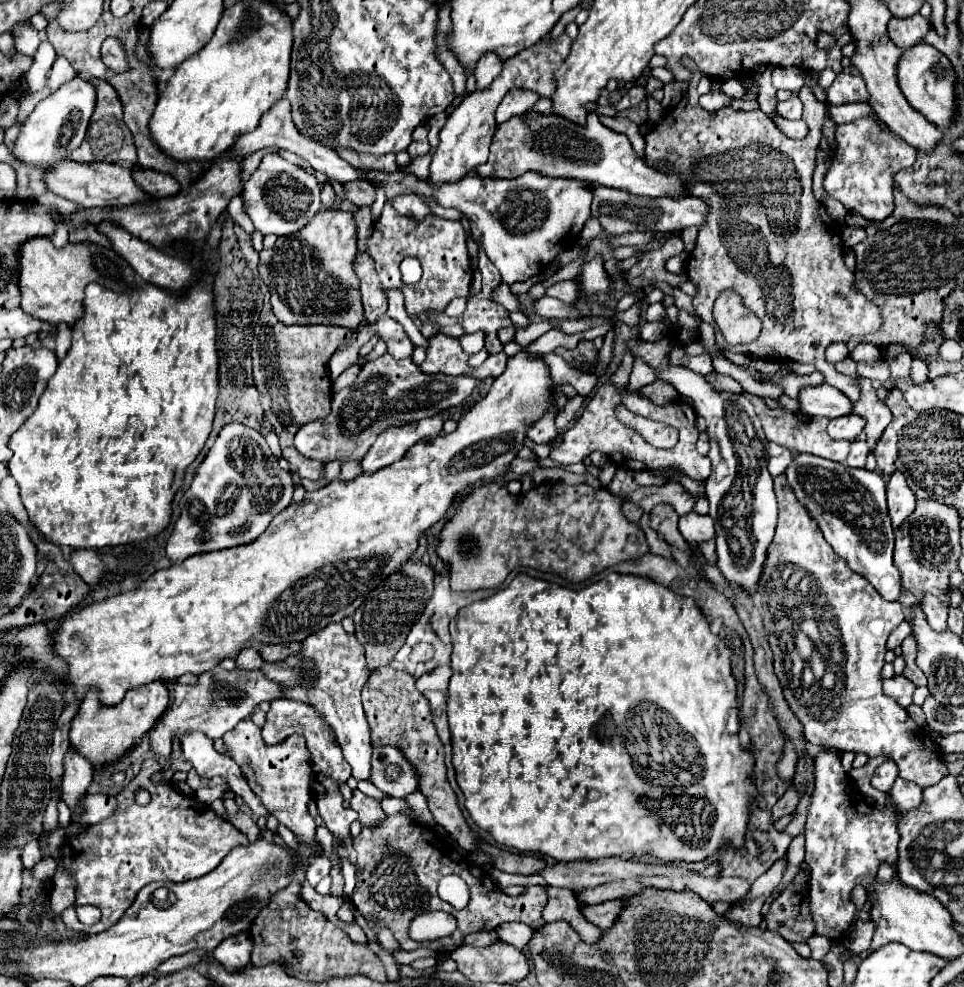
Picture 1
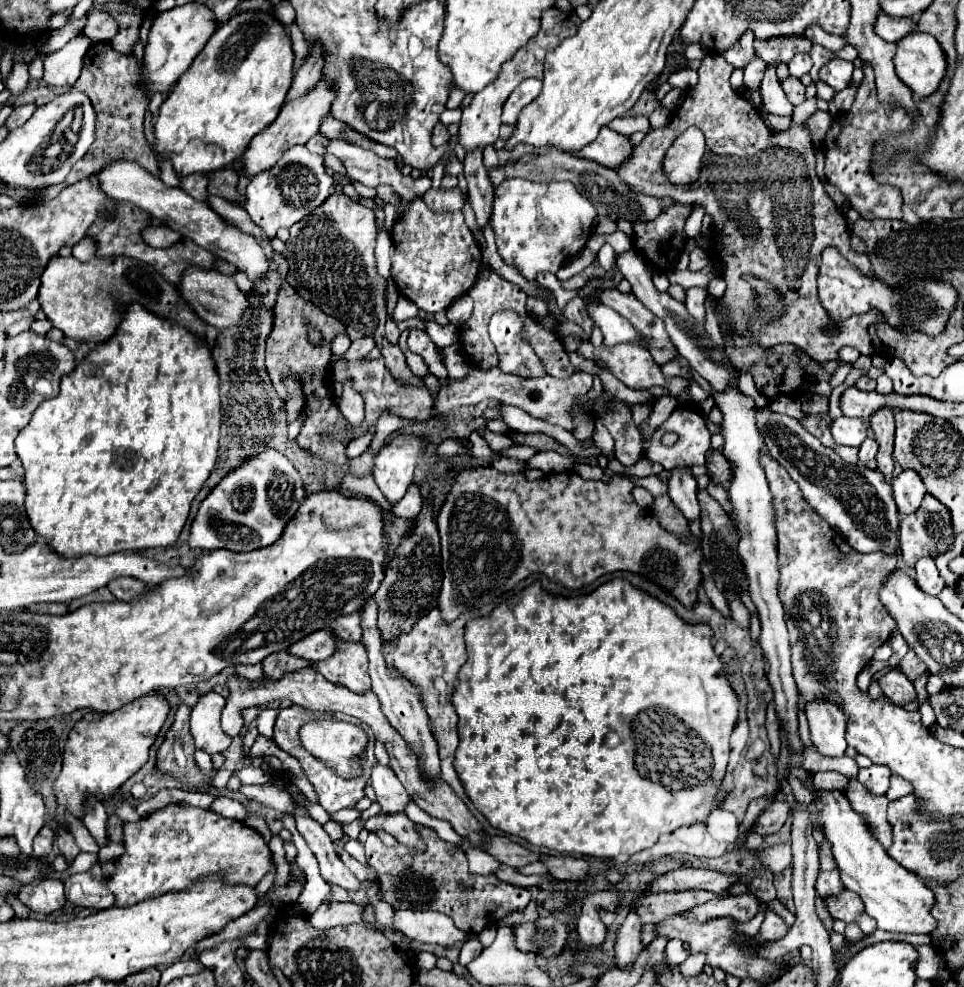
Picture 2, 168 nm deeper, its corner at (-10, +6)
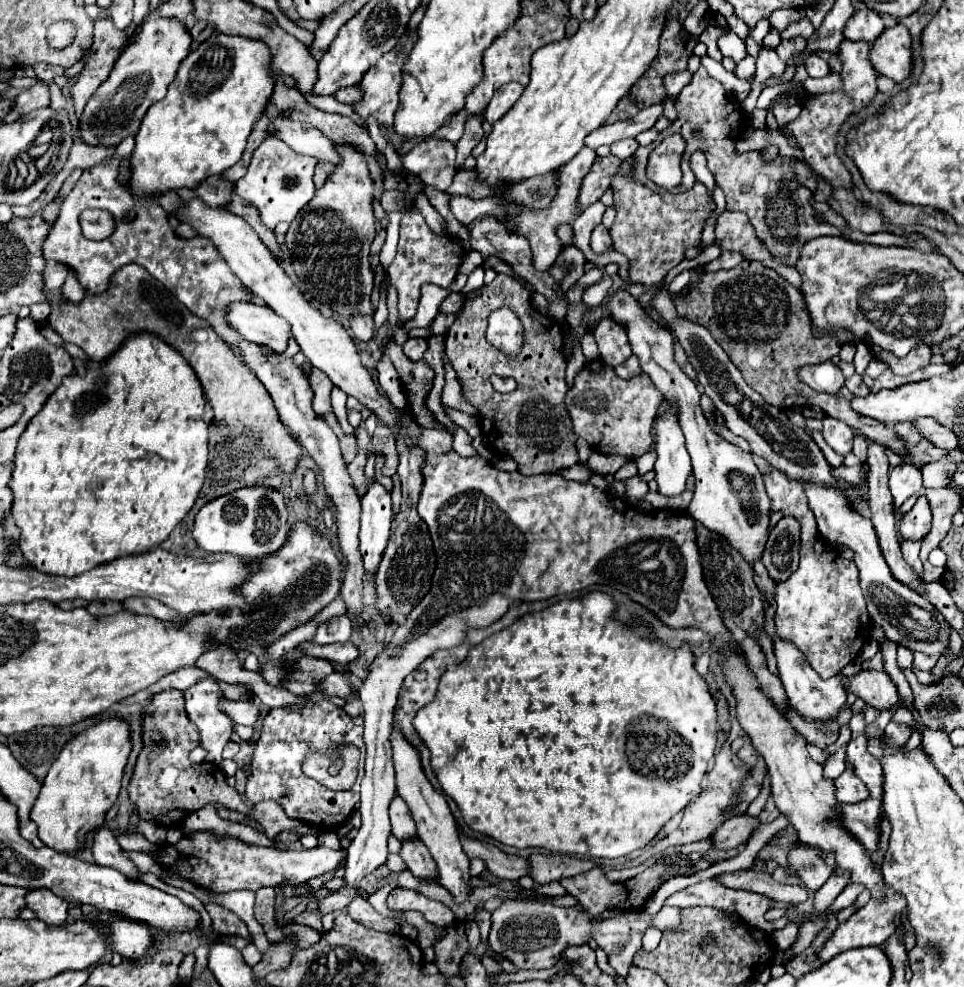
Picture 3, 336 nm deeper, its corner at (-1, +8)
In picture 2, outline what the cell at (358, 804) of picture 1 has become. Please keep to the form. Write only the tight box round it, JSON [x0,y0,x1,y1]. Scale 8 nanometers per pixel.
[367,814,423,852]

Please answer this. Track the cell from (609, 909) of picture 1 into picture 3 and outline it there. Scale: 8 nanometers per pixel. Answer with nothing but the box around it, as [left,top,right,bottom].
[666,880,772,934]

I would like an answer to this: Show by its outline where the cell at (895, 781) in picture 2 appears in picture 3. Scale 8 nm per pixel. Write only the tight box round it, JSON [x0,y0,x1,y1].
[848,710,884,798]

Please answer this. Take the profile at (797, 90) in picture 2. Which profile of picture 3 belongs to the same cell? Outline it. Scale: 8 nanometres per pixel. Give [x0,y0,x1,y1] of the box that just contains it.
[742,46,786,114]

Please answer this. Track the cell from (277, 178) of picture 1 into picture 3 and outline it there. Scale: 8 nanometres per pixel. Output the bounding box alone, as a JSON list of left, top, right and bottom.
[236,136,318,230]

